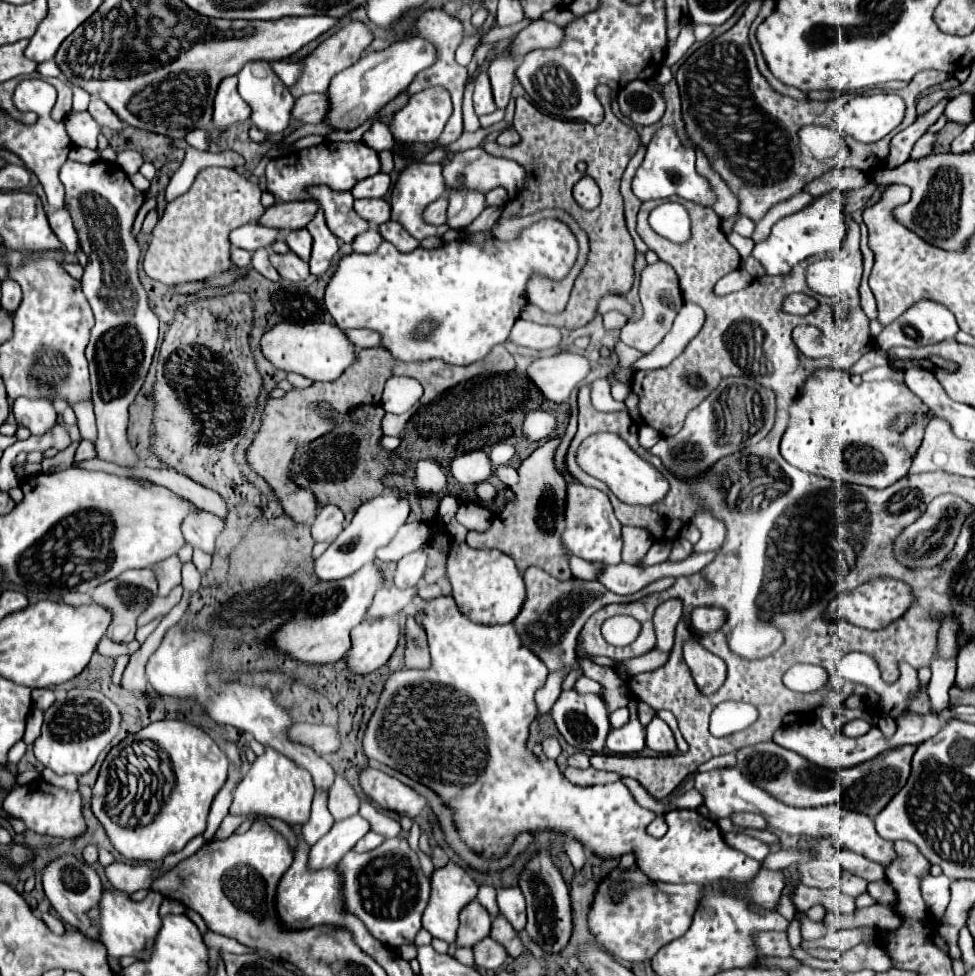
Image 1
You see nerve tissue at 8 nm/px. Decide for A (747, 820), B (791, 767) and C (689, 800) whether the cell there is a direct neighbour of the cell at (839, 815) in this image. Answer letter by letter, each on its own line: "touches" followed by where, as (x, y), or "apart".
A: touches (754, 813)
B: touches (799, 806)
C: touches (700, 794)

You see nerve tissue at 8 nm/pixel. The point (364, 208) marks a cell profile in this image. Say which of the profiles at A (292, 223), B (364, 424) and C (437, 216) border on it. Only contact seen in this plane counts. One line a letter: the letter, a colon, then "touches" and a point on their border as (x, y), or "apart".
A: apart
B: apart
C: apart

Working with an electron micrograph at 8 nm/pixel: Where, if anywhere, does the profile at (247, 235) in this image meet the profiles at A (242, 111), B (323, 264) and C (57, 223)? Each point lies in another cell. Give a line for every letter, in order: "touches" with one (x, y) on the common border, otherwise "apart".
A: apart
B: apart
C: apart

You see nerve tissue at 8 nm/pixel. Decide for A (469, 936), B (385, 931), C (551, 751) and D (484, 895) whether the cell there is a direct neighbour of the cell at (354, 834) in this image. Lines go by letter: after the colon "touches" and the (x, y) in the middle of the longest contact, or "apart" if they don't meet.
A: apart
B: touches (344, 856)
C: apart
D: apart

